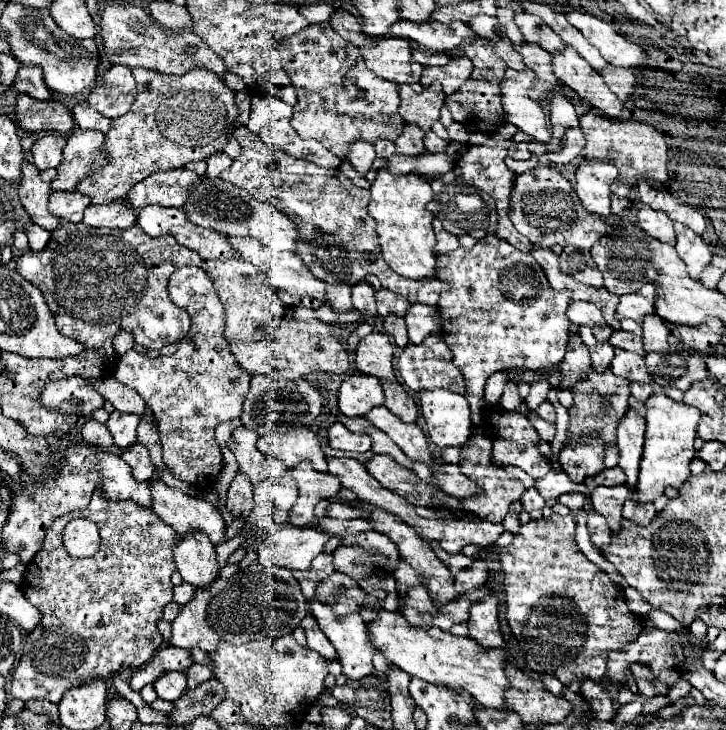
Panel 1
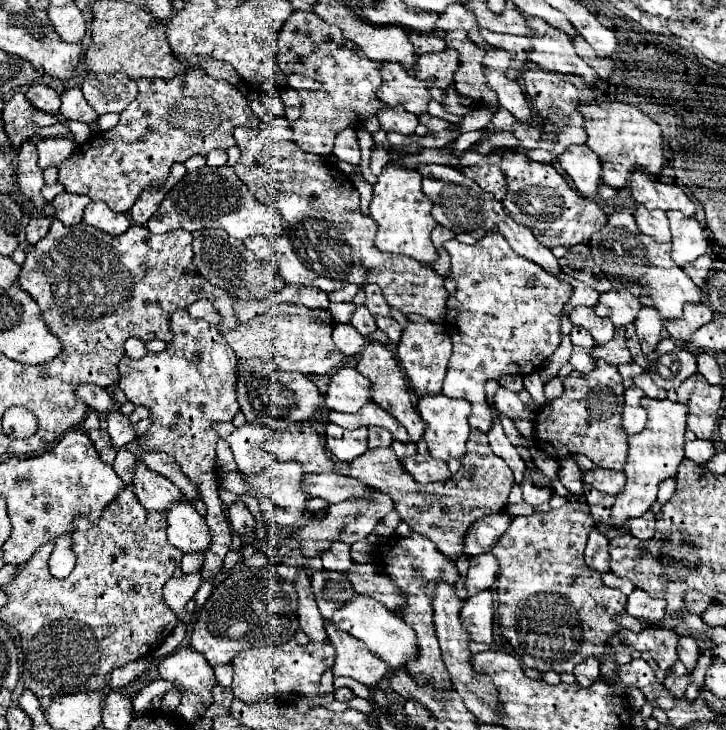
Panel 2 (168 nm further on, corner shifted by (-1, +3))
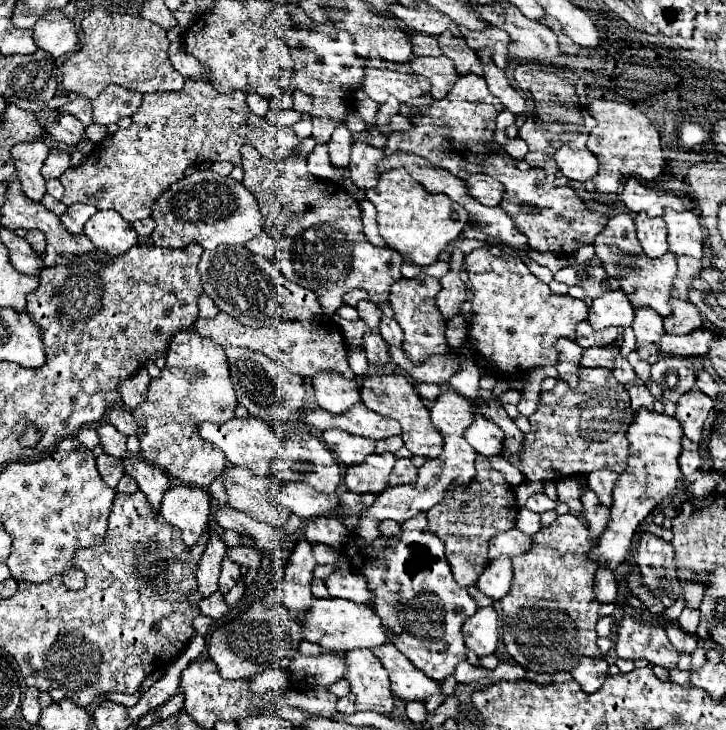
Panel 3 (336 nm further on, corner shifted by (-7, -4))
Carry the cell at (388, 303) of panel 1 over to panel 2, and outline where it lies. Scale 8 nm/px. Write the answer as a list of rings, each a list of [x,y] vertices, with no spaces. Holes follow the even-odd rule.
[[[367,294],[365,306],[373,316],[389,316],[389,304],[385,302],[383,294]]]

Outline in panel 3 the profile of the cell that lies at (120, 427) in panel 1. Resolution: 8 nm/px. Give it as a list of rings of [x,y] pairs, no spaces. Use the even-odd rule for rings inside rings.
[[[103,423],[97,427],[99,433],[99,443],[103,445],[103,451],[113,455],[113,457],[127,457],[127,437],[119,433],[111,423]]]

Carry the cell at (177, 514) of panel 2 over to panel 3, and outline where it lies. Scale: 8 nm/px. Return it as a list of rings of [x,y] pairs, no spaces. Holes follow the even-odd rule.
[[[177,485],[165,493],[159,513],[165,517],[165,521],[179,527],[183,543],[193,547],[207,531],[209,507],[211,497],[203,489]]]

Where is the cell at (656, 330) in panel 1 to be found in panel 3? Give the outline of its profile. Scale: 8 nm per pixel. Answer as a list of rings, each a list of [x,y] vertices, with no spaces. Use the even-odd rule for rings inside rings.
[[[639,307],[635,309],[635,321],[631,327],[635,331],[639,357],[653,363],[659,357],[659,339],[665,335],[663,317],[653,309]]]

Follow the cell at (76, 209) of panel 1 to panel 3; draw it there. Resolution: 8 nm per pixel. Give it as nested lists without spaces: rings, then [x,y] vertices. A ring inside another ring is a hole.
[[[75,203],[71,205],[63,215],[61,215],[61,223],[65,225],[65,229],[73,235],[81,235],[83,233],[83,225],[87,223],[87,219],[91,215],[97,213],[97,207],[87,205],[87,203]]]

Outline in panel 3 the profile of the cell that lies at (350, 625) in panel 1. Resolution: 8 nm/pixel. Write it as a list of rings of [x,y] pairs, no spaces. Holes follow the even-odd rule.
[[[371,649],[345,651],[345,665],[345,679],[355,695],[357,711],[389,713],[395,707],[387,671]]]

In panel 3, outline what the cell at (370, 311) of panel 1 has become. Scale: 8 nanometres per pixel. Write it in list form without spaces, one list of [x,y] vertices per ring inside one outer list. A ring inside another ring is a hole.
[[[377,331],[365,333],[363,337],[363,349],[367,353],[369,365],[381,367],[385,363],[389,363],[389,355],[387,355],[387,343],[381,339],[381,335]]]

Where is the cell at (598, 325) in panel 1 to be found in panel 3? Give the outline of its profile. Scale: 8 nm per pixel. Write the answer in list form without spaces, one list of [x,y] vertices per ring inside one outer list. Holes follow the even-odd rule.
[[[587,321],[577,323],[577,345],[583,349],[587,347],[605,347],[613,343],[617,337],[617,327],[607,327],[603,331],[595,331]]]

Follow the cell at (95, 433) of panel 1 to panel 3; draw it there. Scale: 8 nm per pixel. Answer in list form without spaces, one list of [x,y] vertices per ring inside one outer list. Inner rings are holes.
[[[101,453],[99,457],[97,457],[97,469],[99,469],[99,473],[101,473],[101,477],[103,477],[103,481],[109,485],[109,487],[117,487],[117,483],[119,483],[119,479],[123,477],[123,461],[121,459],[117,459],[117,457],[113,457],[113,455],[107,455],[107,453]]]

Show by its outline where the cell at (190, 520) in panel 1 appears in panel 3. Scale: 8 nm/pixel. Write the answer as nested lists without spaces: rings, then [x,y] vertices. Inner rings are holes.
[[[139,457],[123,459],[123,467],[125,467],[125,473],[139,483],[139,489],[147,495],[151,509],[159,511],[159,503],[163,495],[169,491],[169,477],[159,467],[145,463]]]

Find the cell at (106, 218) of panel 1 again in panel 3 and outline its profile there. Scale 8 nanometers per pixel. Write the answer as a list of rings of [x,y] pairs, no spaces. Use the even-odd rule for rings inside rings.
[[[115,209],[97,211],[85,223],[85,235],[99,251],[111,255],[121,255],[137,243],[135,229]]]

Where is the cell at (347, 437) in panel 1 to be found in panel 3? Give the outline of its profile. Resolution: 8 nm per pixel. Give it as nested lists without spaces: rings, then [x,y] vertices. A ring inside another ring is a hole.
[[[329,429],[323,433],[323,439],[325,439],[327,447],[331,449],[331,453],[335,455],[335,459],[343,465],[363,463],[367,455],[375,453],[375,441],[373,439],[349,435],[345,431]]]

